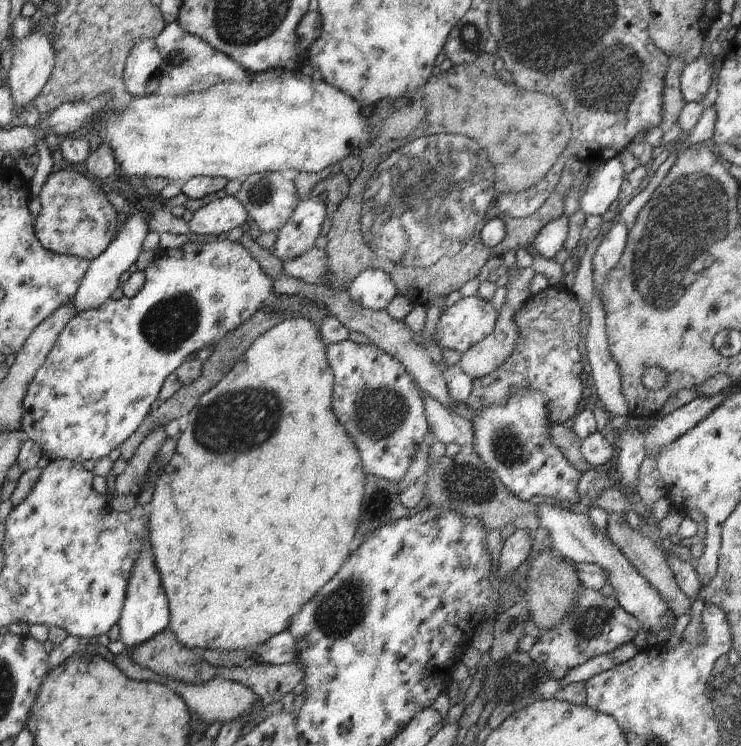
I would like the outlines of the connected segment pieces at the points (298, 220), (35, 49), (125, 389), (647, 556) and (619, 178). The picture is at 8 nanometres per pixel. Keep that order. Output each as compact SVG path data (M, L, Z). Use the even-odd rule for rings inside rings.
M320 192L300 199L291 218L277 232L271 253L285 261L314 248L326 217L324 197Z
M34 32L23 38L14 37L13 59L11 69L7 72L7 86L12 91L19 116L27 104L40 94L52 74L54 65L54 47L46 34Z
M219 238L218 241L210 243L189 242L177 249L157 250L157 256L144 272L145 283L140 292L132 298L122 297L120 299L107 298L98 308L77 312L60 332L56 344L48 353L44 364L34 375L32 382L28 385L26 396L23 398L21 430L26 432L28 438L40 446L43 454L50 461L56 459L70 459L77 463L84 460L100 460L108 456L114 448L118 448L133 432L142 424L146 415L151 411L152 403L159 397L164 381L175 370L188 359L194 352L202 348L216 346L229 332L236 330L245 320L261 307L262 303L268 302L268 298L274 295L273 280L239 242L232 242L227 238Z
M609 513L605 533L609 539L622 551L622 554L632 563L632 566L641 574L659 593L668 605L675 618L690 613L693 600L688 598L676 584L674 575L664 556L664 550L658 543L653 543L648 537L643 536L640 530L634 530L624 514Z
M619 157L601 165L586 181L579 200L580 210L585 216L602 216L611 207L619 206L624 200L620 185L625 177Z

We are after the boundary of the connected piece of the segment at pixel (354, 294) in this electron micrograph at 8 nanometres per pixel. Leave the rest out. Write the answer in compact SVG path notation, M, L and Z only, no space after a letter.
M380 269L363 270L346 291L356 304L372 311L386 310L387 304L397 295L392 277Z

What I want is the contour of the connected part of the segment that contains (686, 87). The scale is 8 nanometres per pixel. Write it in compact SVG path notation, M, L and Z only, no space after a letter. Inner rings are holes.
M701 53L685 65L681 74L681 93L686 103L700 103L706 96L714 76L715 59L712 55Z

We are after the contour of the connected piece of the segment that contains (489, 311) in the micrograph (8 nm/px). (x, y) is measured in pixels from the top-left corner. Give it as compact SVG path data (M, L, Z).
M478 295L462 297L441 314L432 338L440 349L452 349L464 354L471 346L482 342L489 334L492 334L498 315L490 301Z

